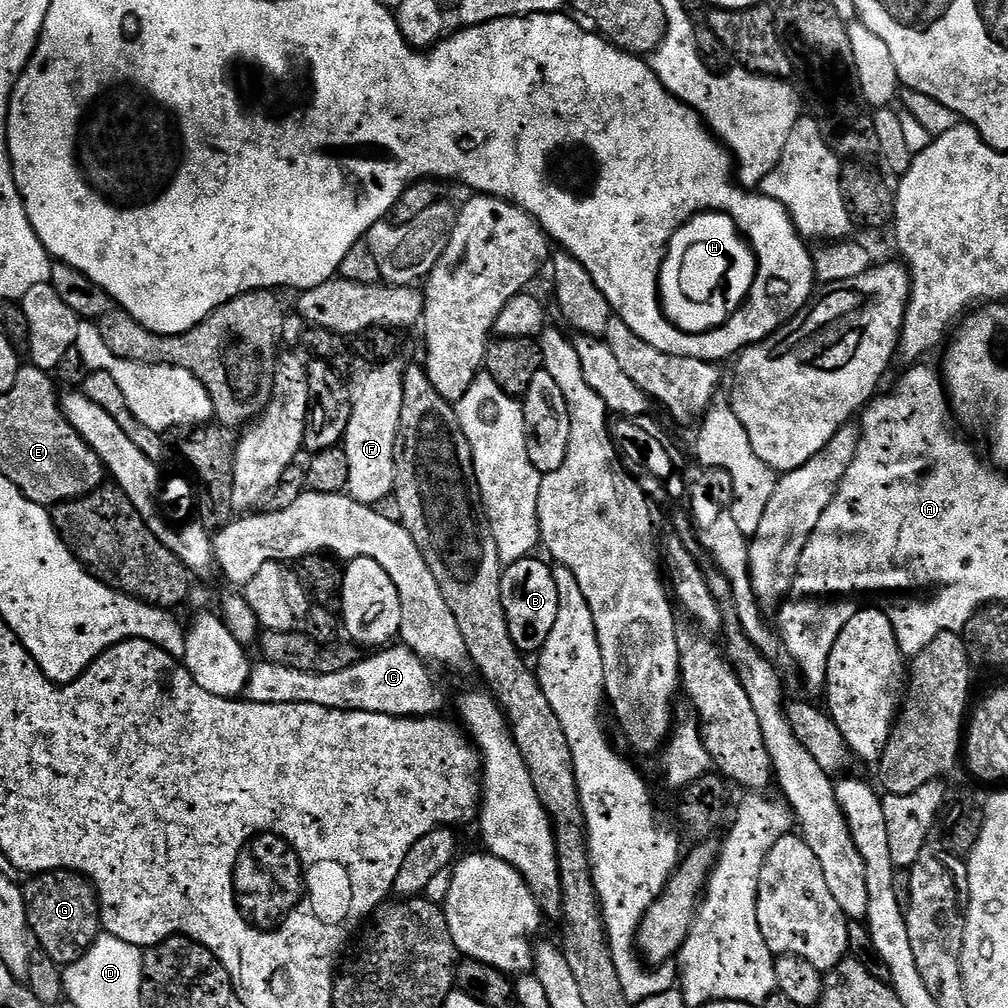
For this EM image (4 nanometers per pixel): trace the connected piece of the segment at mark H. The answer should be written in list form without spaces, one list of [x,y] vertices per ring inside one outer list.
[[[701,212],[686,221],[668,243],[668,252],[660,268],[660,306],[671,324],[683,332],[706,332],[709,328],[721,328],[748,299],[748,291],[752,289],[755,277],[756,253],[741,236],[736,223],[722,212]]]

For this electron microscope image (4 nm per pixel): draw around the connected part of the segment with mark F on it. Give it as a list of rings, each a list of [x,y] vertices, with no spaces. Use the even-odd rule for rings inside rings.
[[[393,358],[377,363],[360,380],[360,385],[351,393],[352,413],[348,429],[342,441],[346,454],[346,462],[350,462],[350,478],[346,489],[347,495],[360,504],[369,506],[379,505],[379,500],[384,500],[393,495],[396,487],[396,454],[400,438],[400,418],[402,408],[402,390],[404,384],[405,361]]]

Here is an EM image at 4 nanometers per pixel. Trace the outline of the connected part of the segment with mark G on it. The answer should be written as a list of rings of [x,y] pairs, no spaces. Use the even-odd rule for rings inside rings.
[[[63,870],[41,872],[29,880],[32,881],[23,885],[23,891],[31,939],[55,964],[67,966],[78,962],[102,932],[96,889],[84,876]]]

